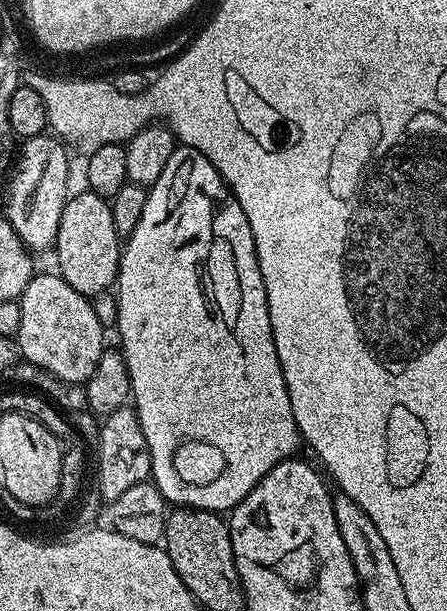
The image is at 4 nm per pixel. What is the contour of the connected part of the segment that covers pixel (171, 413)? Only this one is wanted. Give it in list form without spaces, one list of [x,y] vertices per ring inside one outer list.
[[[180,145],[173,149],[170,159],[166,159],[166,167],[162,167],[158,179],[148,189],[146,207],[142,207],[140,222],[123,242],[120,251],[120,269],[114,282],[115,293],[116,333],[120,336],[118,349],[124,354],[124,363],[128,368],[130,401],[136,410],[136,418],[146,441],[151,465],[151,484],[155,485],[164,496],[165,502],[172,507],[208,509],[219,515],[232,510],[277,463],[295,458],[299,454],[296,452],[302,449],[302,438],[300,428],[296,426],[294,411],[290,407],[290,395],[286,391],[286,379],[278,363],[278,351],[274,347],[266,287],[262,283],[250,223],[238,199],[224,184],[210,159],[206,159],[206,155],[194,151],[189,145]]]

